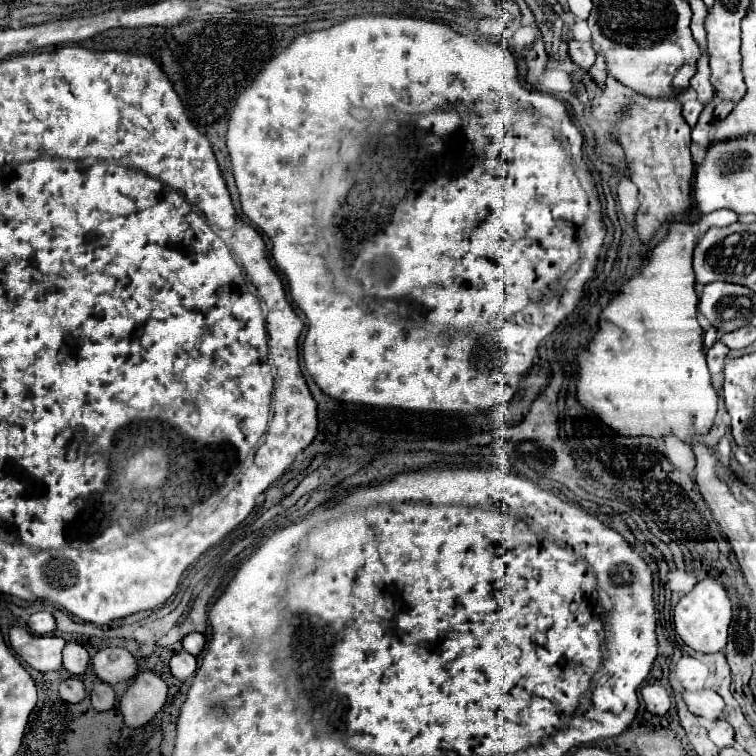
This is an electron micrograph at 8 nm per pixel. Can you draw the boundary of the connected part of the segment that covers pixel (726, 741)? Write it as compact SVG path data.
M717 721L715 727L709 731L709 739L717 747L733 747L735 745L735 731L727 721Z

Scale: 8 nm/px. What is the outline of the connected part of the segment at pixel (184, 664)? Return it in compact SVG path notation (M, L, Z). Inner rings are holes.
M179 651L179 653L175 653L173 657L171 657L171 673L177 677L177 679L181 679L181 681L185 681L185 679L189 679L193 673L195 673L195 669L197 669L197 659L191 655L191 653L187 653L187 651Z

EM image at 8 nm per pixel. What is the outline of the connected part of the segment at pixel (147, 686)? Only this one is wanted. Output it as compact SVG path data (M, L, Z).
M139 671L127 685L119 701L119 709L129 727L149 723L167 701L167 685L153 671Z

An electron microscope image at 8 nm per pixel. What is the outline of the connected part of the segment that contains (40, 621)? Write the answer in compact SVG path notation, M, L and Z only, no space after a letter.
M39 611L39 613L33 613L27 621L29 629L37 635L47 635L47 633L53 633L55 631L55 617L53 613L49 611Z

